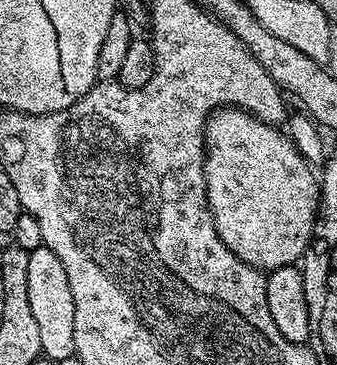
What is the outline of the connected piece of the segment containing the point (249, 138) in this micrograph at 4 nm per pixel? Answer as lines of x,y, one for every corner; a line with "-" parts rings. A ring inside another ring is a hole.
223,107
205,123
205,188
215,229
235,257
262,273
294,266
308,251
321,206
319,175
313,171
284,130
256,119
250,111

